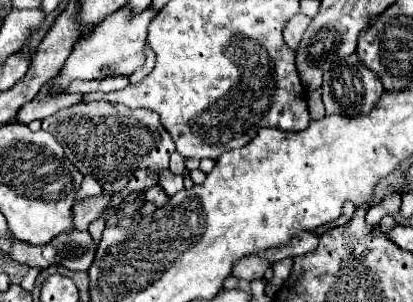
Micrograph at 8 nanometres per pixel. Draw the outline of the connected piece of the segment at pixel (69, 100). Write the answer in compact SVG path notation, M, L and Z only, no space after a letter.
M66 93L66 95L60 95L60 97L50 97L50 95L46 95L44 99L40 99L40 101L30 101L24 109L20 109L16 121L28 125L28 123L34 121L34 119L44 119L44 117L56 113L58 109L68 107L68 105L76 105L76 103L78 103L78 93Z

